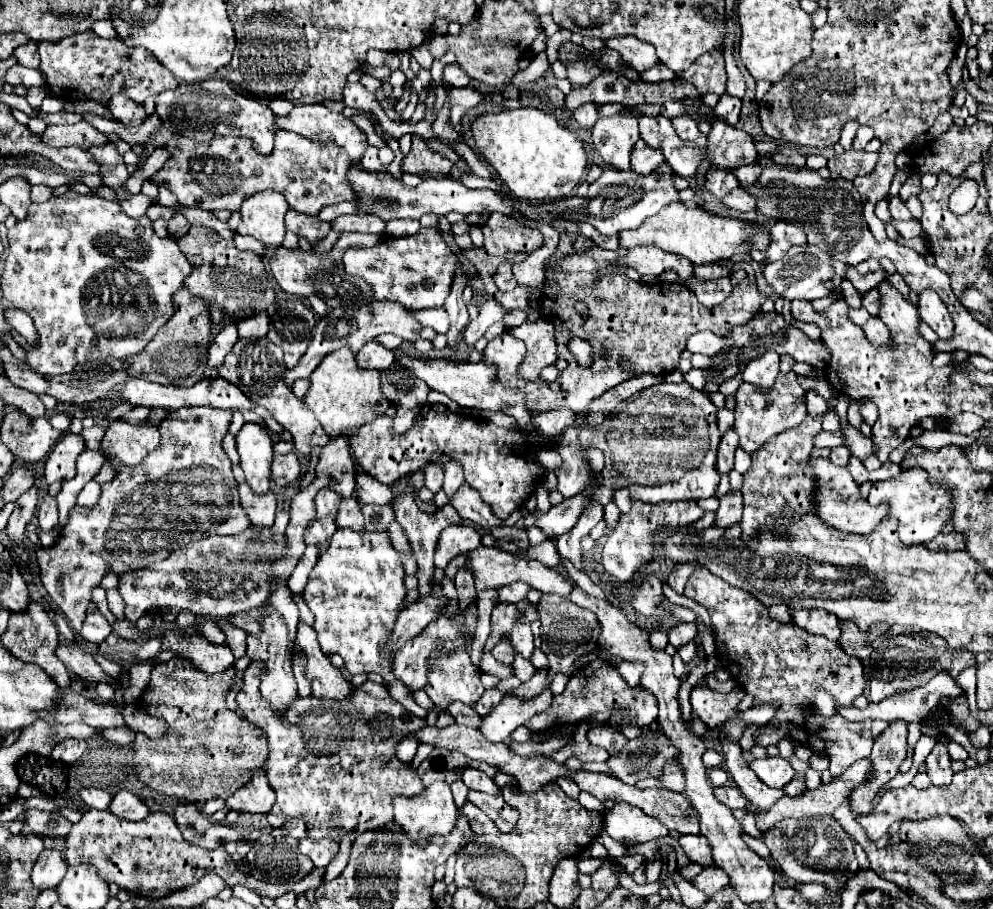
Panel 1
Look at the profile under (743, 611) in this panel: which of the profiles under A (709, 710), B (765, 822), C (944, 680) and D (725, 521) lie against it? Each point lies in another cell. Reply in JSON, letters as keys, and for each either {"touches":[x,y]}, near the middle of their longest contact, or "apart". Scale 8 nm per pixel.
{"A":{"touches":[742,688]},"B":{"touches":[849,767]},"C":{"touches":[851,721]},"D":"apart"}

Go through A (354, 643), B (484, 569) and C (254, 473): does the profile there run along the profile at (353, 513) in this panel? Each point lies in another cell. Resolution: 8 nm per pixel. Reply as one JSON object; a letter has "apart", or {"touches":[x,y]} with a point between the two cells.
{"A":{"touches":[355,530]},"B":"apart","C":"apart"}

